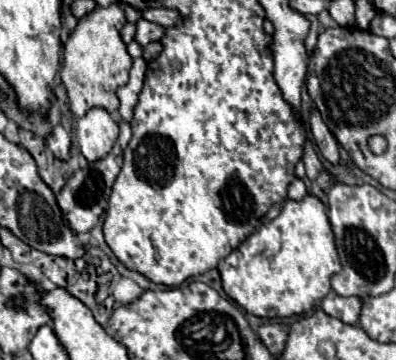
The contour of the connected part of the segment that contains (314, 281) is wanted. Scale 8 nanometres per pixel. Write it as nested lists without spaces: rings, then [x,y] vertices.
[[[305,195],[301,201],[287,199],[281,207],[281,213],[273,221],[265,223],[259,231],[251,233],[237,249],[227,255],[227,259],[221,259],[217,269],[221,273],[223,291],[247,313],[257,317],[291,317],[309,313],[317,301],[321,301],[331,291],[331,275],[341,271],[325,205],[315,195]]]

